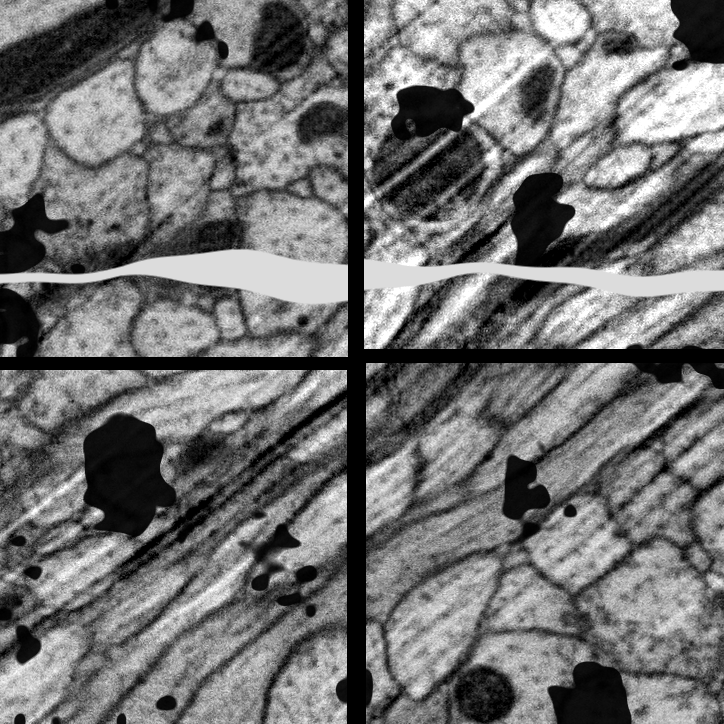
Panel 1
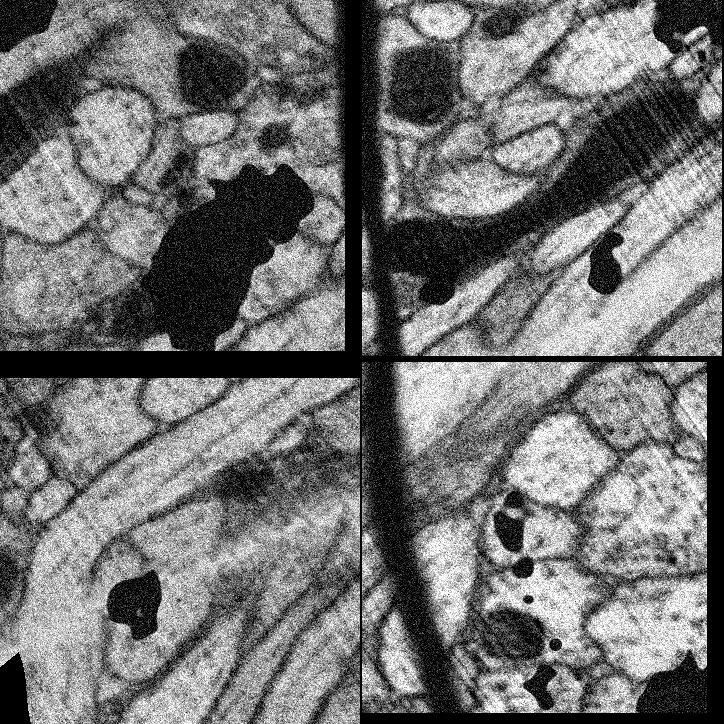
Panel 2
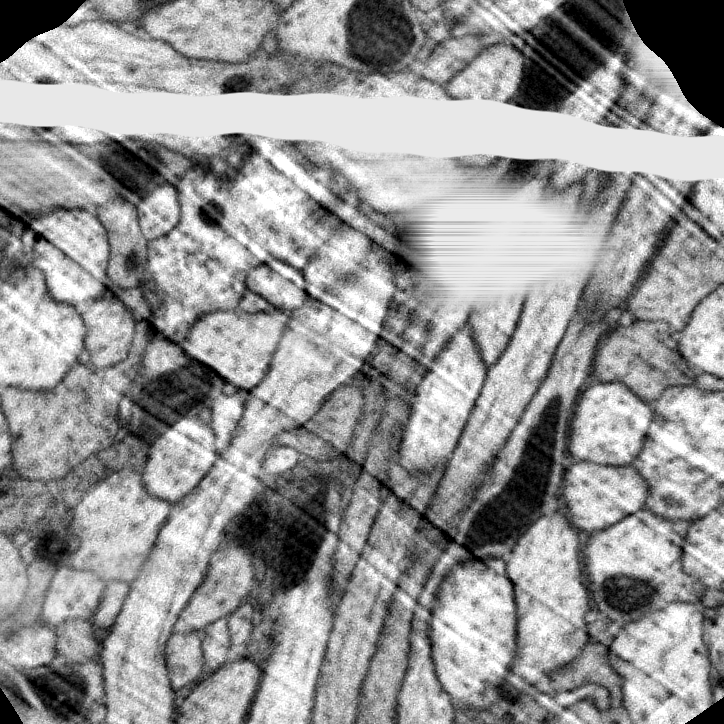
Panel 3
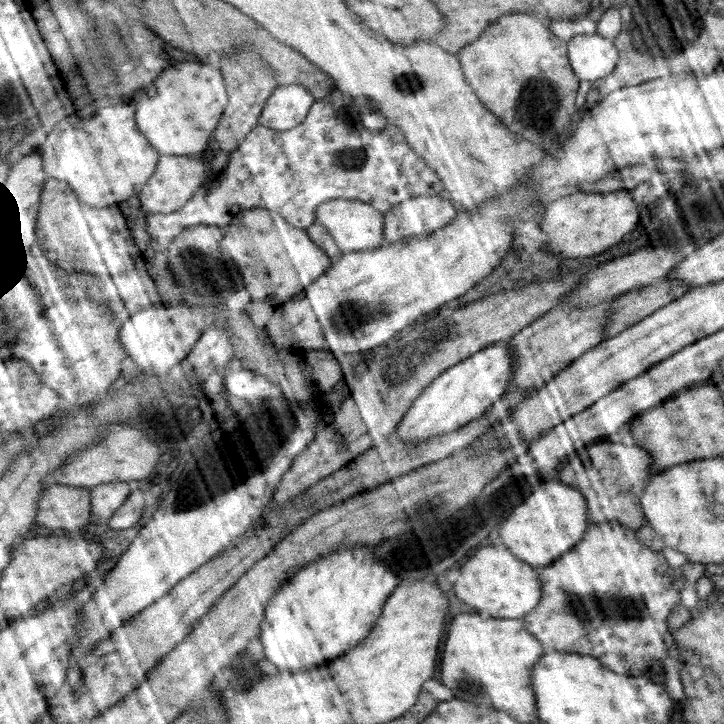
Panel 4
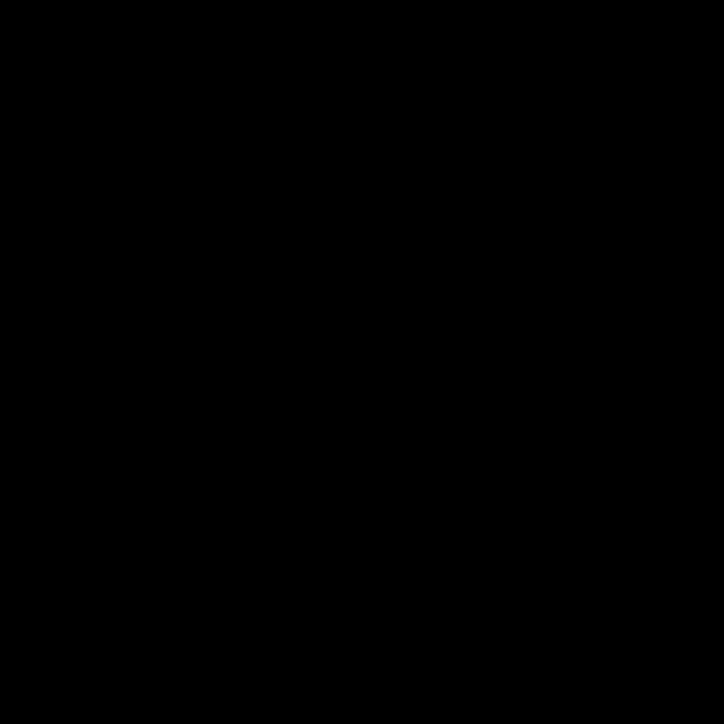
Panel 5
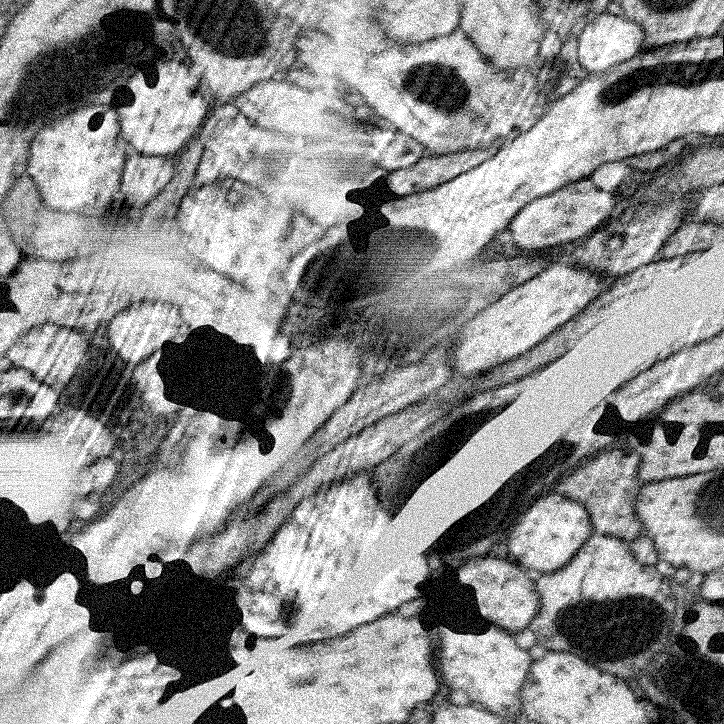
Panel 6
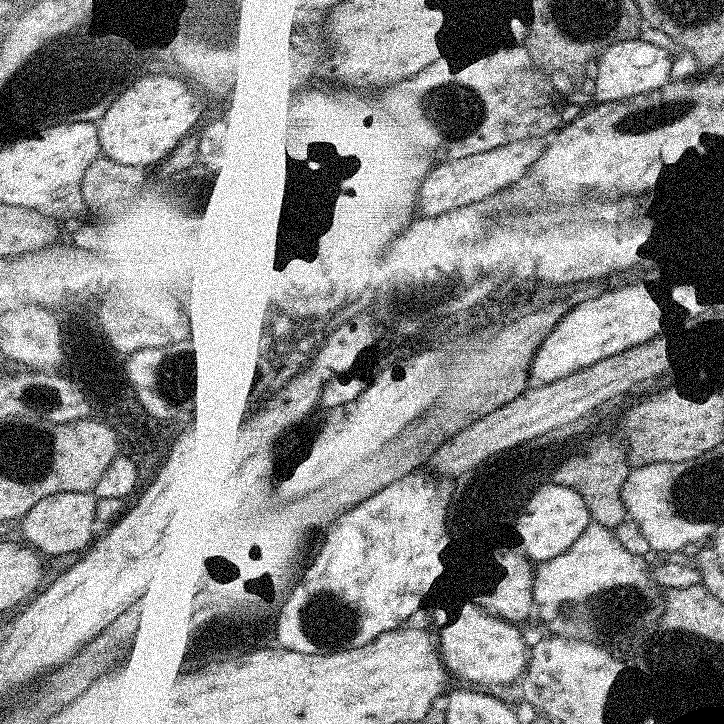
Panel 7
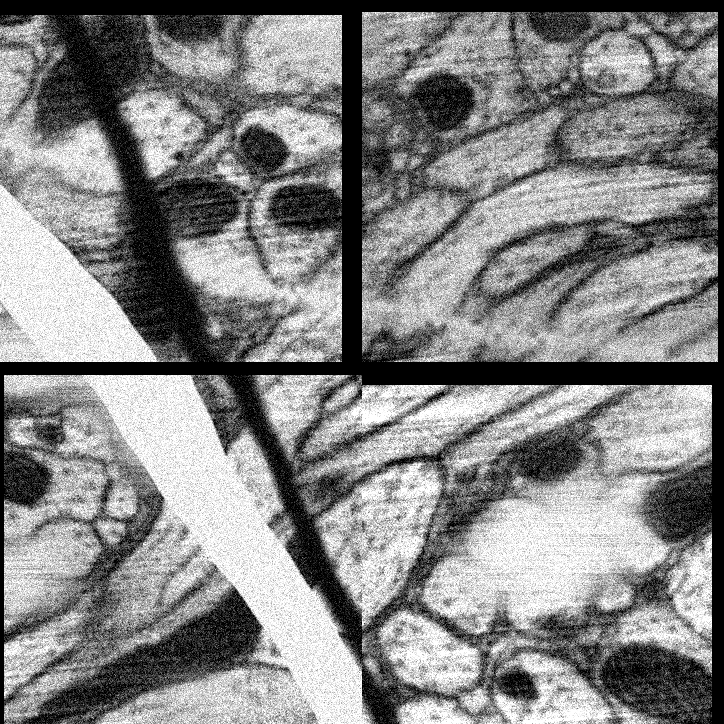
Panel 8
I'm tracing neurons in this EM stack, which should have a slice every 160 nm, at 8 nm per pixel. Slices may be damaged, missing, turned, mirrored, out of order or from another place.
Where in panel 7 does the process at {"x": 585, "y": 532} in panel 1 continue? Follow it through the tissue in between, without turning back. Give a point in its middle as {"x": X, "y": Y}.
{"x": 557, "y": 518}

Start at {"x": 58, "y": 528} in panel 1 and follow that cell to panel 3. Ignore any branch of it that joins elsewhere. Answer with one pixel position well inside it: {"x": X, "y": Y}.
{"x": 217, "y": 643}

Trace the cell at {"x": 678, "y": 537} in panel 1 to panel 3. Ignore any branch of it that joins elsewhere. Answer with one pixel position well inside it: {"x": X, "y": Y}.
{"x": 641, "y": 353}

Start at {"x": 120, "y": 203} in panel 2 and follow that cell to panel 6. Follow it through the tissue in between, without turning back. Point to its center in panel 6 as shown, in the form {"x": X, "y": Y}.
{"x": 144, "y": 178}

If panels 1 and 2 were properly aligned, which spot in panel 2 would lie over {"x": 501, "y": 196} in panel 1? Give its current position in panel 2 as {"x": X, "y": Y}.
{"x": 421, "y": 190}

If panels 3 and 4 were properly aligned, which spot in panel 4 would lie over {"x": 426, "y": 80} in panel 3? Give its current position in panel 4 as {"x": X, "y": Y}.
{"x": 549, "y": 180}

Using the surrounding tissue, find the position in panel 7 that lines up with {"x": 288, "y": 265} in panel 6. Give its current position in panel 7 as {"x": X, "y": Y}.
{"x": 346, "y": 304}

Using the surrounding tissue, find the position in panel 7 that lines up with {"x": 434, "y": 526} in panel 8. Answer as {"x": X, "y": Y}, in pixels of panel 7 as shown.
{"x": 467, "y": 514}

